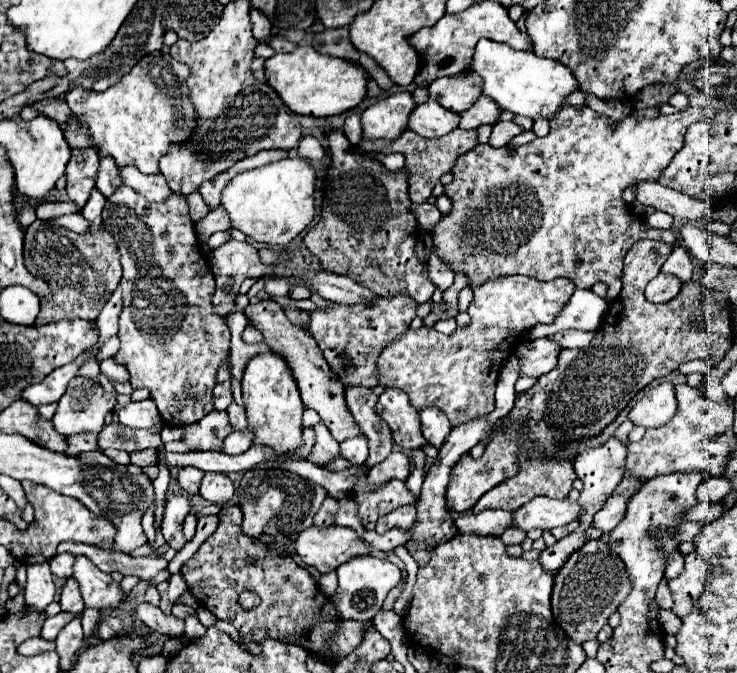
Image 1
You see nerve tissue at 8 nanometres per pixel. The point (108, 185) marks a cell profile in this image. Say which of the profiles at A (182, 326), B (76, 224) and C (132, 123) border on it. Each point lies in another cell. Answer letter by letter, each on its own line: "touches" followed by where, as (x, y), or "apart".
A: touches (115, 191)
B: apart
C: touches (112, 159)

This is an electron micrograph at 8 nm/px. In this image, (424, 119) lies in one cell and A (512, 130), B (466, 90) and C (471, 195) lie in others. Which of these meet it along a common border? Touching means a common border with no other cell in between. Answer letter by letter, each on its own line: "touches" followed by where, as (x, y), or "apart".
A: apart
B: touches (444, 107)
C: apart

